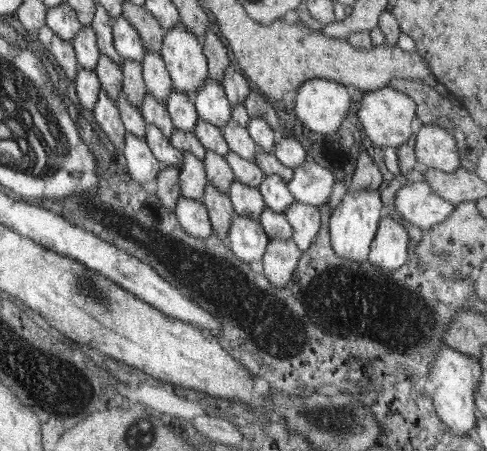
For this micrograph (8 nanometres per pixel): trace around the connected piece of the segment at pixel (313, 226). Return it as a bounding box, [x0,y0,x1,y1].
[284,201,321,250]

